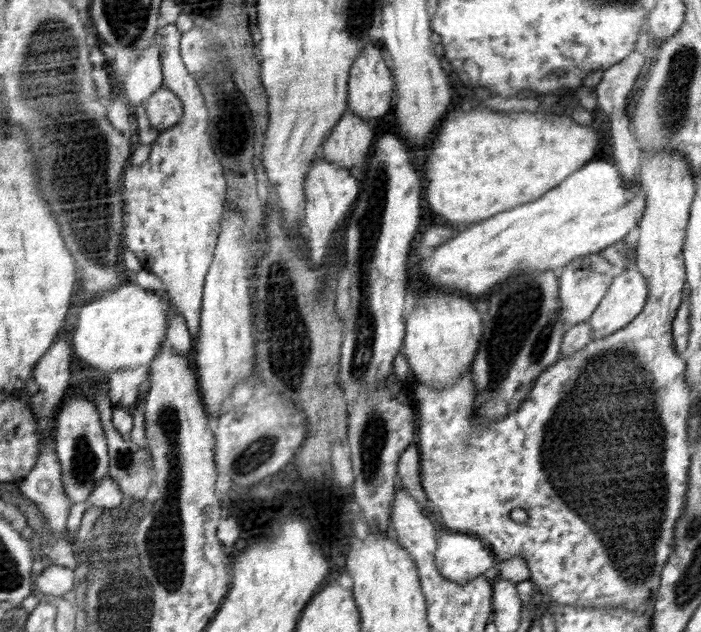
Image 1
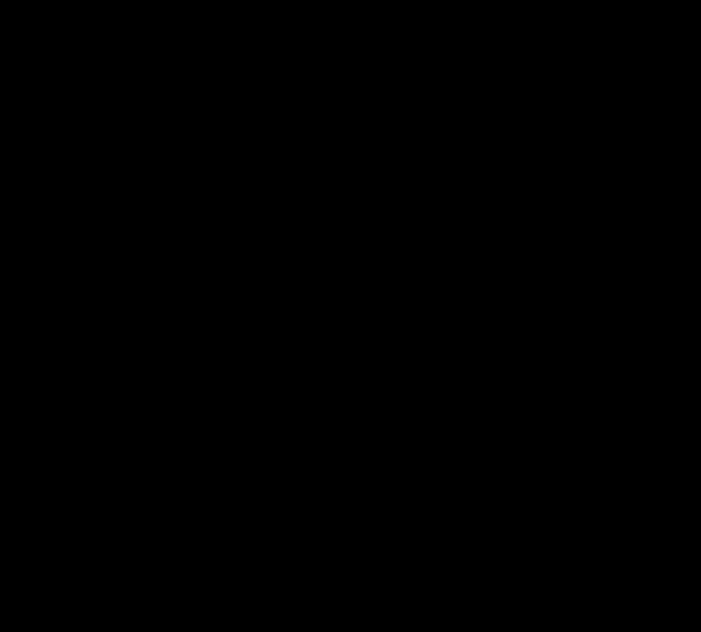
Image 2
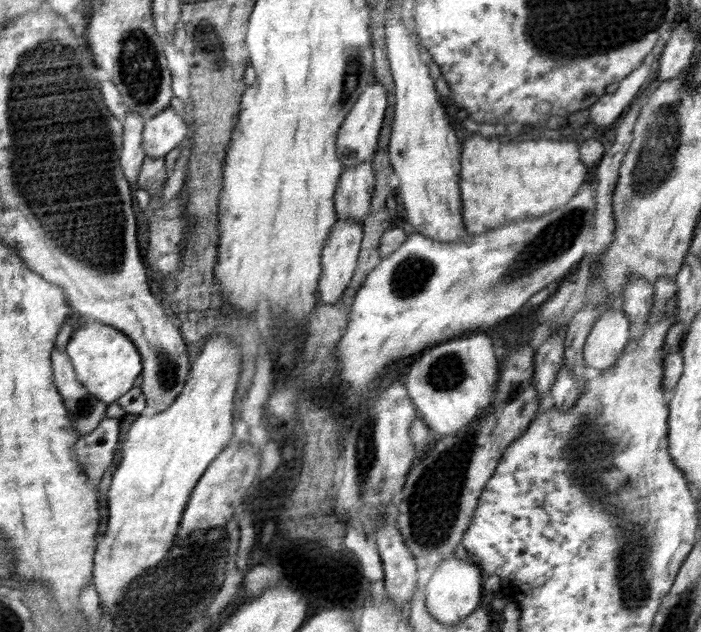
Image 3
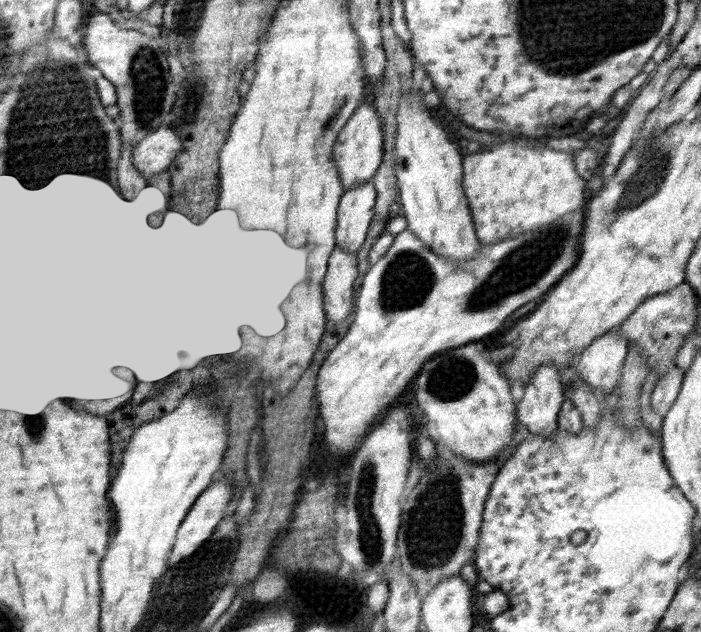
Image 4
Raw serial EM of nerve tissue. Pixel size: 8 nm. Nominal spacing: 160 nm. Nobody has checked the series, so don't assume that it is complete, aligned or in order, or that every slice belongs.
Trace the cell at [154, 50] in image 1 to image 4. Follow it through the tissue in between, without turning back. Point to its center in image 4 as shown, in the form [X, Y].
[134, 185]

